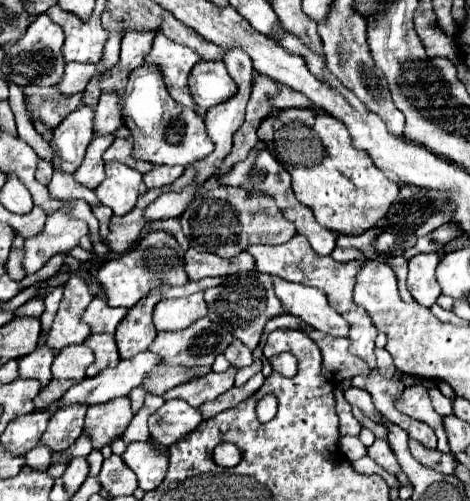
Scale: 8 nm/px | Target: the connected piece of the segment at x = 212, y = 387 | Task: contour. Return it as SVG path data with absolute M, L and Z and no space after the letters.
M230 366L226 372L220 372L220 374L208 372L208 374L200 376L200 378L190 378L184 384L178 384L176 388L168 390L164 394L164 400L182 398L190 406L198 408L202 402L214 400L220 394L224 394L226 390L230 390L234 386L234 374L236 374L236 368Z

